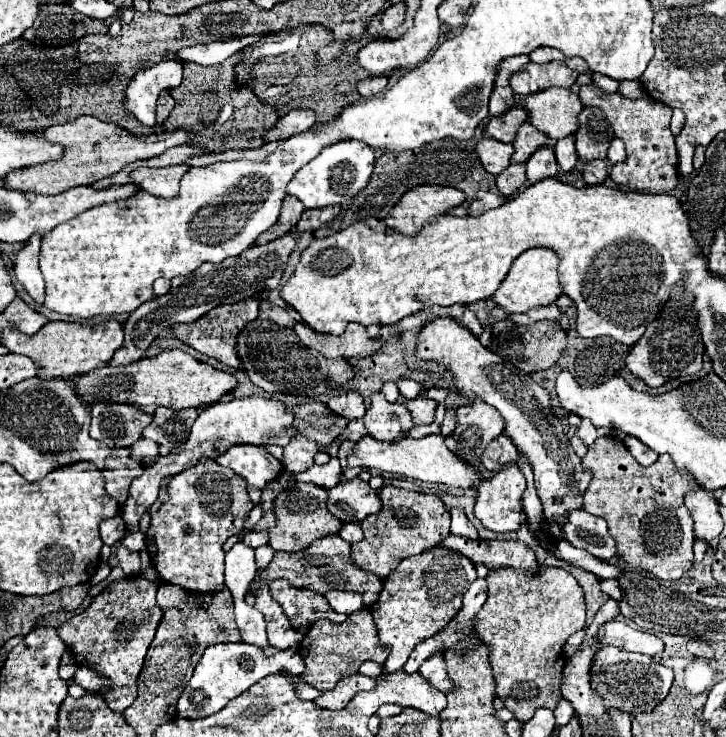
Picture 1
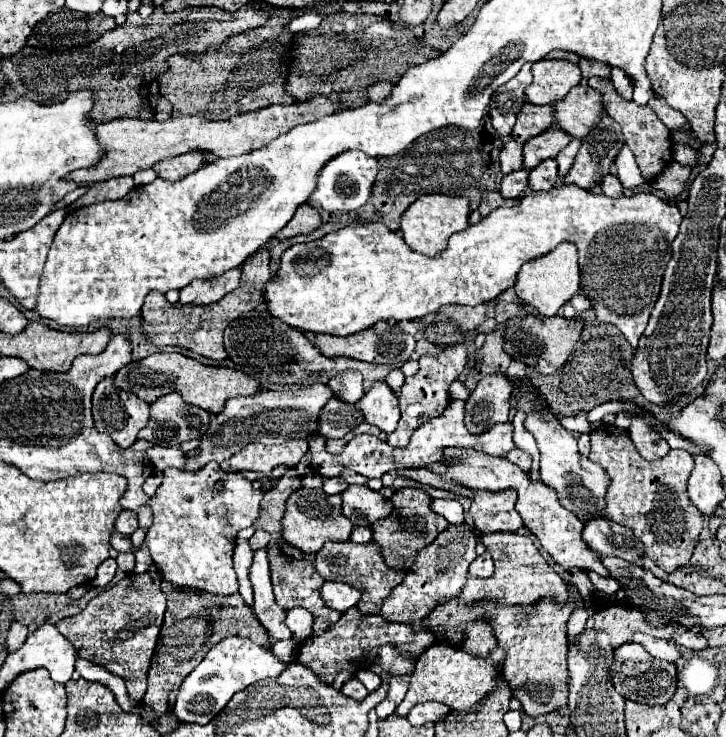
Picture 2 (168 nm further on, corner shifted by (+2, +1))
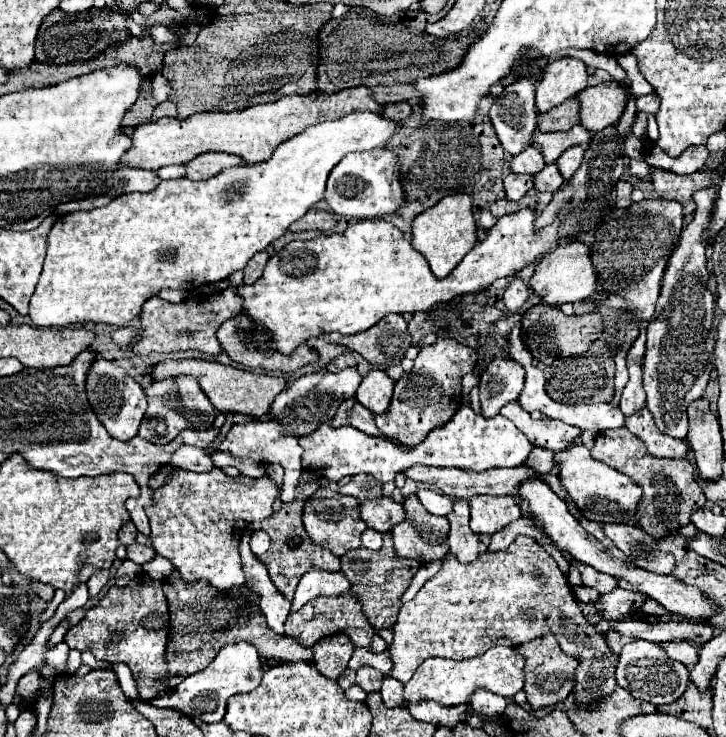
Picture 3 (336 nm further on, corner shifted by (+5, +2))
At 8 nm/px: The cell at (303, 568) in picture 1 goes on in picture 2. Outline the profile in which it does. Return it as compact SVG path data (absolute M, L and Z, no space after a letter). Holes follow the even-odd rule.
M349 540L347 542L325 542L325 546L315 554L313 568L321 574L321 578L325 578L329 582L331 580L345 582L345 584L357 588L361 592L359 610L363 614L379 614L383 598L389 596L389 592L405 576L403 570L393 570L393 568L385 566L385 562L379 554L379 546L373 542L369 542L369 544L353 544Z

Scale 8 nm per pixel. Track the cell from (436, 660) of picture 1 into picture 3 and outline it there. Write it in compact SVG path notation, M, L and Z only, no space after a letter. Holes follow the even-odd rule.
M494 645L482 657L474 657L468 661L448 661L448 659L426 659L414 673L414 677L404 685L406 703L420 701L436 701L442 705L460 705L468 703L470 693L478 687L486 687L496 695L506 699L514 697L524 687L524 657L508 645Z

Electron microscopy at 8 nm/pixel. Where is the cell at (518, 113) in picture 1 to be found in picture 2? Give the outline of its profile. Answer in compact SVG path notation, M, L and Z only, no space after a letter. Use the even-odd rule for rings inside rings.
M525 102L521 112L517 114L517 122L513 126L511 138L515 142L525 144L529 138L541 134L549 126L553 126L553 106L535 106Z

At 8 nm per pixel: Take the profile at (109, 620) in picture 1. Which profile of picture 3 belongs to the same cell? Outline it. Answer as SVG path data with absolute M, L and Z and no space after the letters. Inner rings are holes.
M140 573L126 587L110 587L104 599L94 609L90 609L76 627L66 633L64 641L70 649L92 651L92 655L100 661L126 663L136 677L140 697L144 701L152 701L166 689L168 629L170 615L166 597L162 593L162 581Z

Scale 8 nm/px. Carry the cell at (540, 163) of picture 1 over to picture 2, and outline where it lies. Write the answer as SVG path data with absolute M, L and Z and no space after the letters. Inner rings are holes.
M545 160L539 162L531 172L529 172L529 188L531 190L551 190L559 180L557 174L557 162L555 160Z

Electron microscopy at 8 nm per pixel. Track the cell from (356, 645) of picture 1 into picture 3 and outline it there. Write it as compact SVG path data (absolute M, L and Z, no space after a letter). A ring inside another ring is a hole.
M338 633L326 637L326 641L318 641L312 649L314 649L314 667L328 679L338 679L340 673L348 667L354 643L344 633Z

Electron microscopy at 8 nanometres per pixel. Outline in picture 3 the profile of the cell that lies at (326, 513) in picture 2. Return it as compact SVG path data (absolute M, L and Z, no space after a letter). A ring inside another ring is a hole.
M320 487L304 505L304 527L310 539L316 545L322 545L330 549L336 557L342 557L350 549L360 547L360 535L368 529L358 513L360 499L342 495L338 491L332 491L330 487Z

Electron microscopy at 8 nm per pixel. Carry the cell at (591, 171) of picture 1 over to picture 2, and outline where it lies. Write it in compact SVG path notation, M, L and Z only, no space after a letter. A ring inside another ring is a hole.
M607 174L607 178L601 180L601 190L603 190L605 196L613 196L613 198L623 196L623 186L613 174Z

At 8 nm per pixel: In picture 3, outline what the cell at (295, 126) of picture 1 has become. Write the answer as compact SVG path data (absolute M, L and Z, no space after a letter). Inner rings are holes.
M360 85L330 95L320 91L314 91L310 95L286 95L274 103L264 103L232 113L196 113L188 119L162 117L156 123L134 127L134 133L130 135L132 147L124 153L122 165L156 171L166 165L188 163L200 153L208 151L232 153L246 159L248 163L260 163L266 161L282 141L288 141L290 137L302 133L302 129L314 123L334 121L352 111L372 111L382 115L382 103L374 101L372 89Z

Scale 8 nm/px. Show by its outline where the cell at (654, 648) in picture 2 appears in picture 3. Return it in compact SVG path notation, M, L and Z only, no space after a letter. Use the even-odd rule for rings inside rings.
M670 641L662 643L662 647L668 653L668 657L682 661L686 667L694 667L698 663L698 647L688 641Z

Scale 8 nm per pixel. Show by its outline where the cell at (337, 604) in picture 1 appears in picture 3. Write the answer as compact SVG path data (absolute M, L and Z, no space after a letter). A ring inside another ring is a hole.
M308 569L296 589L292 611L298 611L300 607L320 595L340 595L350 589L350 581L340 573L332 571L322 571L322 569Z

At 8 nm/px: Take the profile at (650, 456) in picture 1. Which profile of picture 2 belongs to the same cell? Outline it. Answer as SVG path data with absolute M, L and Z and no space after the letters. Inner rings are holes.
M633 418L627 432L639 456L645 460L659 460L669 452L669 444L663 438L659 438L659 434L655 434L643 420Z

